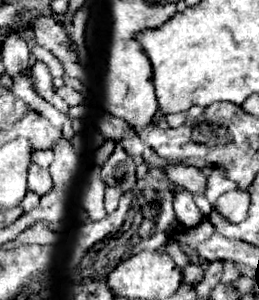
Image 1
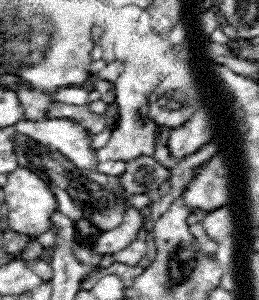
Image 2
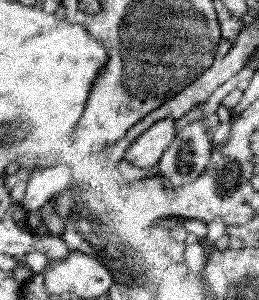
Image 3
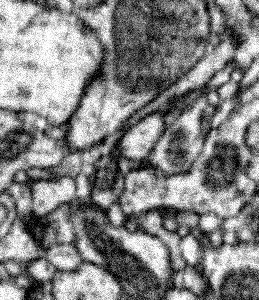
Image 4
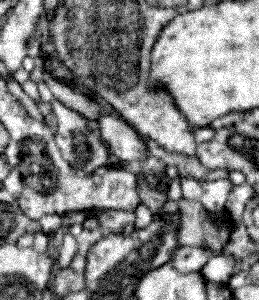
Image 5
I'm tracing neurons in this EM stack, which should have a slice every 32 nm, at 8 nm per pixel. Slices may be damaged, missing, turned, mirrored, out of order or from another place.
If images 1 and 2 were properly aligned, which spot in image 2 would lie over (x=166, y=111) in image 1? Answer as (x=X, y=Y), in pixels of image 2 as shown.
(x=208, y=219)

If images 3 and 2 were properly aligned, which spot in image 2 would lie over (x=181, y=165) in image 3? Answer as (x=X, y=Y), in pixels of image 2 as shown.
(x=170, y=104)

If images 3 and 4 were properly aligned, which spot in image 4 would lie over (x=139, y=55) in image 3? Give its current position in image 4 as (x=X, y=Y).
(x=131, y=47)

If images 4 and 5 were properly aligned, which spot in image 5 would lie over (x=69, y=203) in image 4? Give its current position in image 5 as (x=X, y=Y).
(x=189, y=203)

